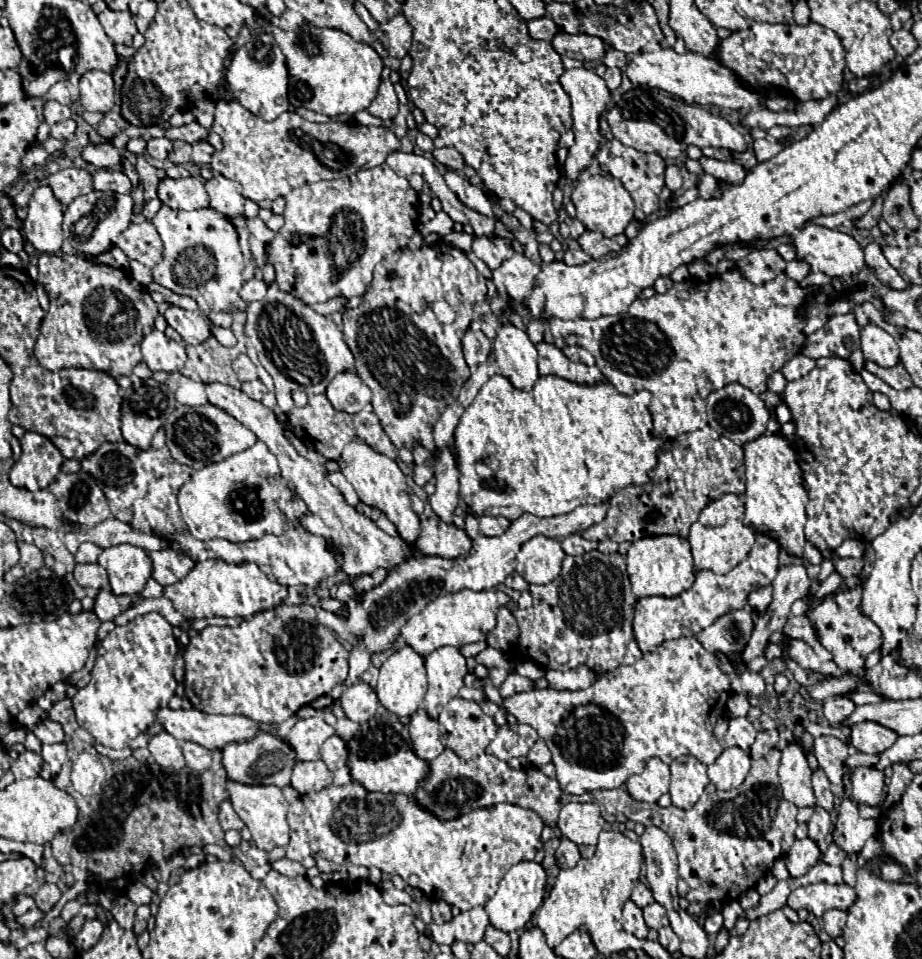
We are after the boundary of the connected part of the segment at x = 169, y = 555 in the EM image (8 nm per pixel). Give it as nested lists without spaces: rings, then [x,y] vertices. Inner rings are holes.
[[[166,548],[160,552],[148,552],[152,560],[152,578],[162,586],[170,586],[184,578],[192,570],[192,558],[176,548]]]

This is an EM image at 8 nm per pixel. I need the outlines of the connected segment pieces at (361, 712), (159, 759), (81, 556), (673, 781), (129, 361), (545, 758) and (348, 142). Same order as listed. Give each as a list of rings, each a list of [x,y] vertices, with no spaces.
[[[352,684],[342,696],[340,696],[340,706],[346,714],[348,720],[352,722],[366,722],[372,712],[378,708],[378,698],[374,690],[366,684]]]
[[[166,730],[150,738],[148,750],[150,750],[150,756],[156,760],[156,764],[160,764],[162,768],[174,768],[174,770],[184,768],[184,756],[182,756],[180,744]]]
[[[84,542],[84,544],[78,548],[78,552],[74,554],[74,558],[76,558],[76,562],[96,562],[98,554],[100,554],[100,548],[98,548],[96,544]]]
[[[692,756],[670,764],[670,798],[676,808],[692,808],[708,786],[706,766]]]
[[[42,254],[38,262],[40,284],[44,286],[50,308],[44,316],[38,344],[36,344],[36,358],[44,370],[58,372],[62,368],[86,368],[98,370],[114,376],[130,376],[132,368],[142,360],[140,342],[144,340],[146,330],[154,330],[154,320],[158,316],[156,304],[148,294],[148,288],[138,284],[128,270],[112,268],[104,264],[94,264],[82,256],[66,256],[66,254]]]
[[[538,738],[534,742],[532,750],[528,750],[528,754],[526,754],[526,762],[532,764],[532,766],[542,766],[542,764],[548,764],[550,762],[550,752],[548,752],[544,740]]]
[[[236,100],[216,102],[212,132],[222,138],[224,146],[214,154],[210,168],[242,184],[244,198],[256,204],[286,196],[292,188],[304,184],[336,180],[358,170],[376,168],[400,146],[396,134],[388,126],[363,126],[336,120],[316,124],[302,120],[296,112],[284,112],[274,122],[266,122],[252,116]]]

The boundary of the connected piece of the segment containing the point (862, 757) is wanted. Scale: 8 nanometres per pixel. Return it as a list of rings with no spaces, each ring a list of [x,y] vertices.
[[[850,746],[850,756],[848,756],[848,760],[846,760],[846,766],[848,766],[850,770],[852,770],[852,768],[858,768],[858,766],[868,768],[868,766],[874,766],[876,762],[878,762],[878,756],[876,756],[876,754],[868,756],[868,754],[858,752],[856,748],[852,748],[852,746]]]

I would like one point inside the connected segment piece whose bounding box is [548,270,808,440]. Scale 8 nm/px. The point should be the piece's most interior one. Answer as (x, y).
(679, 346)

